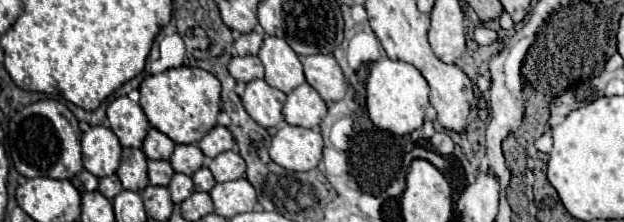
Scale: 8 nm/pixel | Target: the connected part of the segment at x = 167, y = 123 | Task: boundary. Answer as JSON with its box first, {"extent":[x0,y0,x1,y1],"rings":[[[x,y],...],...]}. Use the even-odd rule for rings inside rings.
{"extent":[139,65,221,143],"rings":[[[181,65],[159,75],[149,75],[143,79],[139,91],[139,105],[149,123],[175,143],[195,143],[217,125],[217,115],[221,111],[221,83],[205,69]]]}

